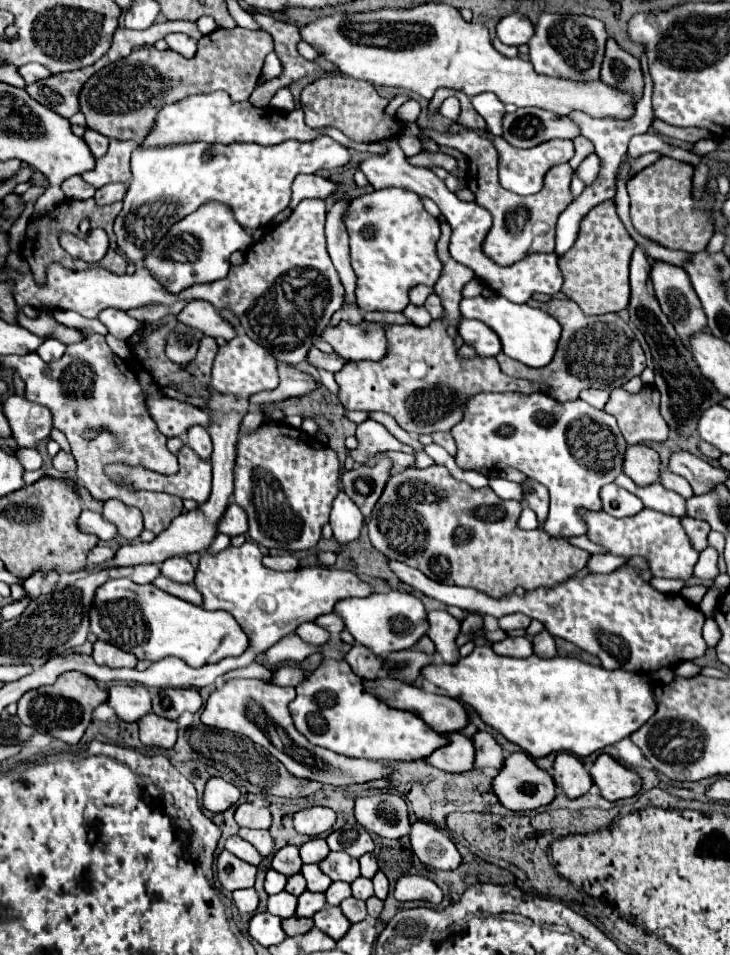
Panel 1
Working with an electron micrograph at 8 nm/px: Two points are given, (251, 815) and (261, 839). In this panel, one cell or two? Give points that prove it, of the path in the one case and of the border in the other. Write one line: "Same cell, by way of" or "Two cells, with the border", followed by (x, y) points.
Two cells, with the border (240, 827), (263, 830), (269, 829)

